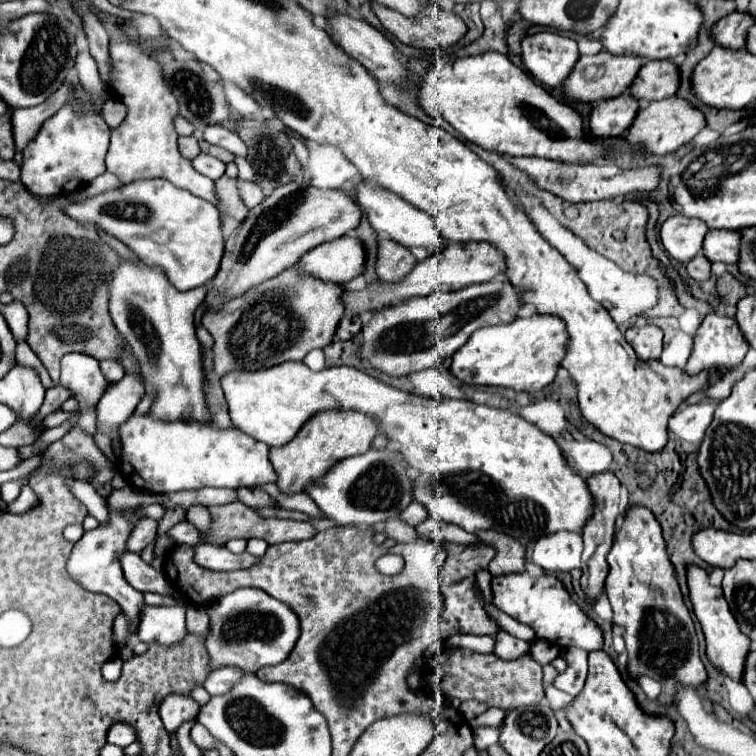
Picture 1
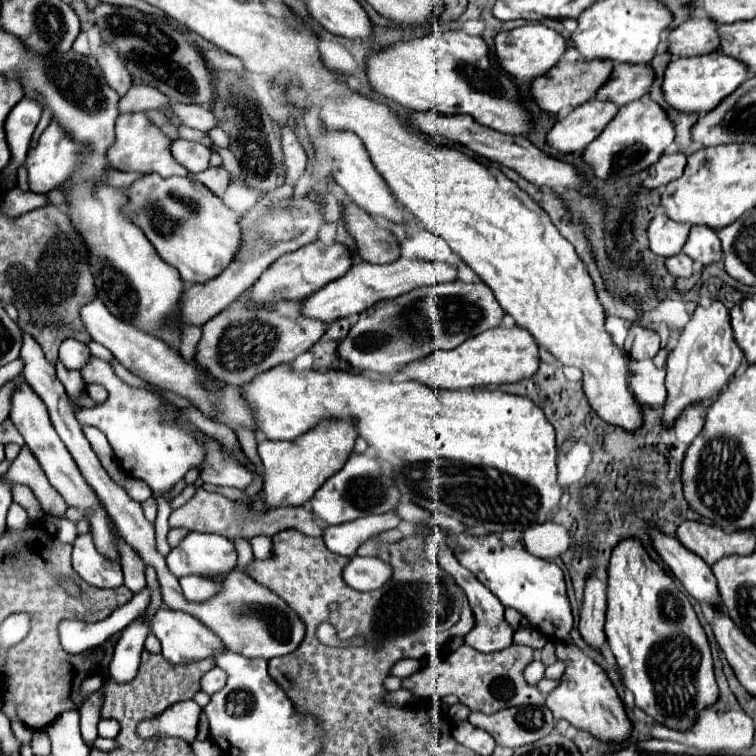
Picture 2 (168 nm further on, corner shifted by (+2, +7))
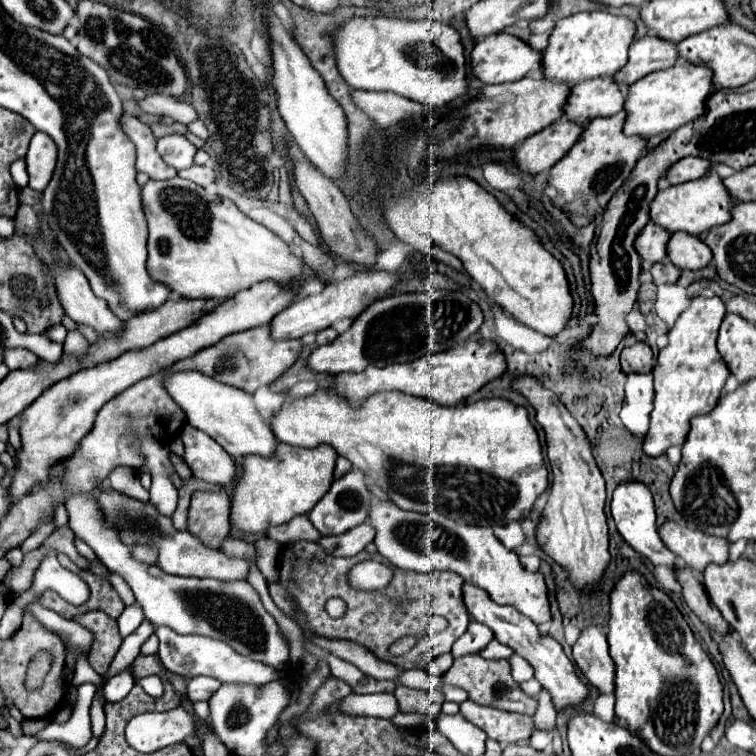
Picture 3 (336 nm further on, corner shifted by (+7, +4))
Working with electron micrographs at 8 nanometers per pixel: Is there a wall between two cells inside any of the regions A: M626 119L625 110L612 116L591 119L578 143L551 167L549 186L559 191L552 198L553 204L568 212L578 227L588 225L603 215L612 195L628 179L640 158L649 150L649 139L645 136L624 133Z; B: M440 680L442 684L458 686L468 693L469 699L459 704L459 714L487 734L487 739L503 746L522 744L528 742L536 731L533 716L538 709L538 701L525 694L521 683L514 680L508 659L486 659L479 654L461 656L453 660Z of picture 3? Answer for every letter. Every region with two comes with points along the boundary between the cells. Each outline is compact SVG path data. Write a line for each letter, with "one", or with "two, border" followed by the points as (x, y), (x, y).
A: one
B: two, border (468, 699), (480, 705), (522, 712), (532, 716)

